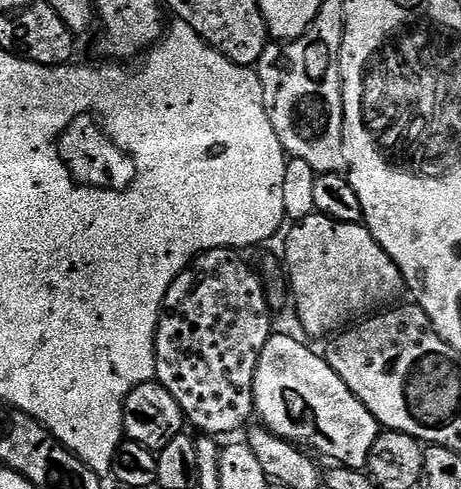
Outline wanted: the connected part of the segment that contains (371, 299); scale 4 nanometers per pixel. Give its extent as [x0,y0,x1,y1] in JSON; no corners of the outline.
[284,211,404,338]

